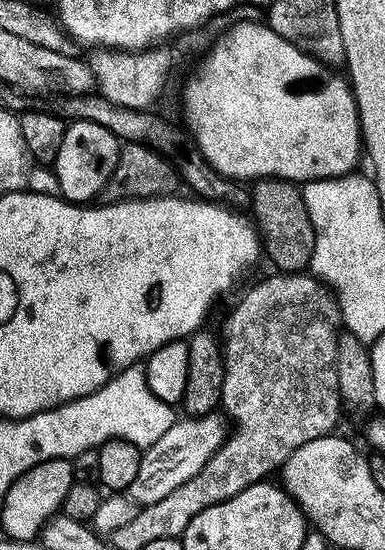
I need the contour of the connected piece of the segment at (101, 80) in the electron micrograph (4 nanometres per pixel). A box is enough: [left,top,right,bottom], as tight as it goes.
[87,34,208,110]

